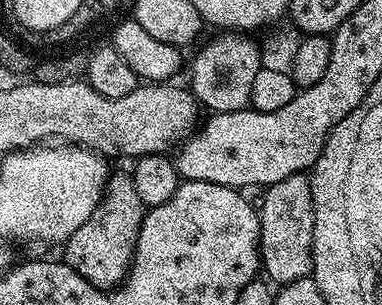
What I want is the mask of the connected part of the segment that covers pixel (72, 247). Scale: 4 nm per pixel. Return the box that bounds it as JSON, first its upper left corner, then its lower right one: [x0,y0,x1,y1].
[63,171,146,289]

